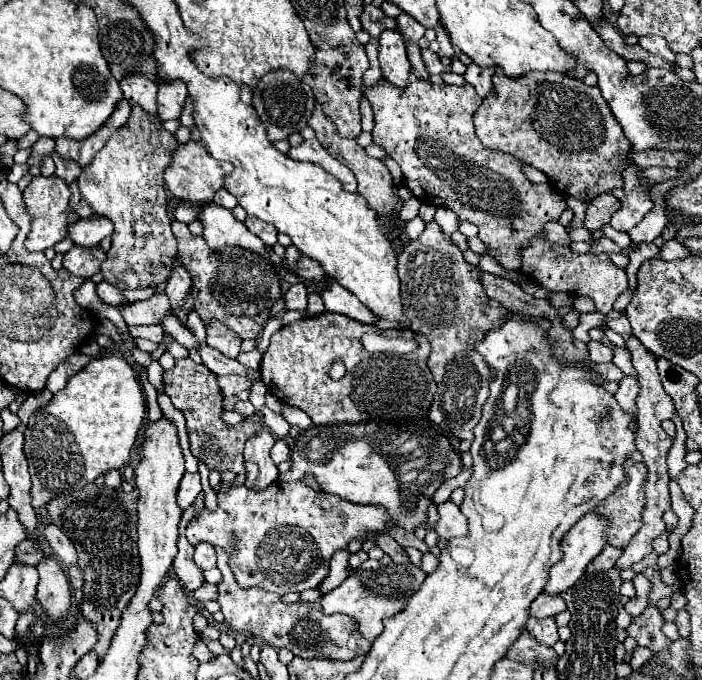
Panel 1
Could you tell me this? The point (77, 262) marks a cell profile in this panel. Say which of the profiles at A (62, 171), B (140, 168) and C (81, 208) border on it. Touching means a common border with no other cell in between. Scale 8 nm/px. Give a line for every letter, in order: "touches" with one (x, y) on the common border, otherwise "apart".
A: apart
B: touches (102, 262)
C: apart

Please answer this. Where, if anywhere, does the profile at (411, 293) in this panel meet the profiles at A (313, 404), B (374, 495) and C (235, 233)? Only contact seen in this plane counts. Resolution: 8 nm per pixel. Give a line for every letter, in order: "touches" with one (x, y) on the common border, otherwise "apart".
A: touches (428, 366)
B: touches (439, 429)
C: apart

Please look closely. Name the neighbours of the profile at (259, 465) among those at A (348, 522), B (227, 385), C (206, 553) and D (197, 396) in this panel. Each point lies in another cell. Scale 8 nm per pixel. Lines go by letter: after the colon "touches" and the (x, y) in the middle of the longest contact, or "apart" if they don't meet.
A: touches (256, 490)
B: apart
C: apart
D: touches (244, 446)

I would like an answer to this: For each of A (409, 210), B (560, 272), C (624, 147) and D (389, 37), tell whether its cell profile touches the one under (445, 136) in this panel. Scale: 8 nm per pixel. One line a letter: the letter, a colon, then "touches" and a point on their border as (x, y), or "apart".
A: touches (418, 198)
B: touches (526, 246)
C: touches (488, 146)
D: touches (395, 85)

